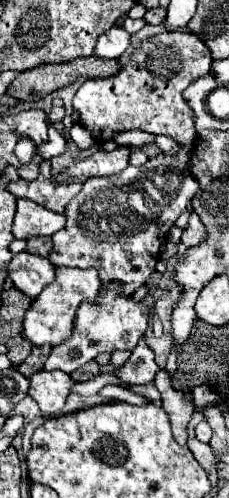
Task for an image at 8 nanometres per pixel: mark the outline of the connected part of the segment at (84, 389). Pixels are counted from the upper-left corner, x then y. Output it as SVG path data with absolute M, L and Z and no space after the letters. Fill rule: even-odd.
M98 375L98 377L92 379L92 381L74 383L71 387L71 392L80 393L80 395L96 395L96 393L98 393L104 385L108 385L108 383L116 383L116 385L120 385L122 381L116 379L116 377L112 377L112 375Z

